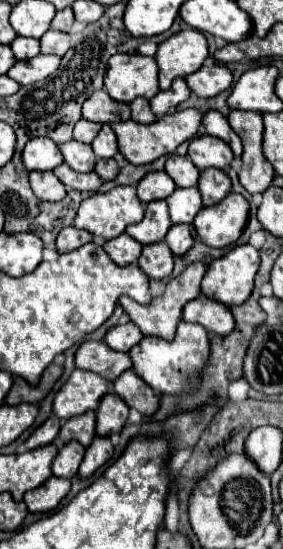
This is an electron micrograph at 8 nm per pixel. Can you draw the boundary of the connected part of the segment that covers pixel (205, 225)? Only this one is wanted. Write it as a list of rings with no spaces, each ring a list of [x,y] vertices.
[[[231,192],[215,206],[201,208],[195,216],[195,230],[203,244],[213,248],[225,248],[235,244],[237,238],[243,234],[243,228],[249,218],[249,202],[241,196]]]

